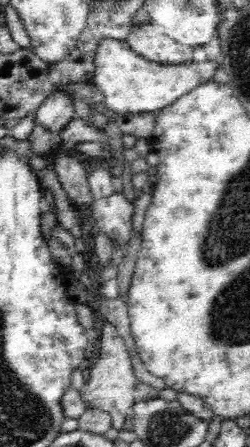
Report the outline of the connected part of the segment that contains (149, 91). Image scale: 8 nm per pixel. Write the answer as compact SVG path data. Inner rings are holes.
M106 38L99 42L95 50L95 76L92 84L96 86L96 98L105 102L109 115L155 113L197 86L213 81L215 70L217 62L209 59L197 63L151 62L133 52L126 41Z

